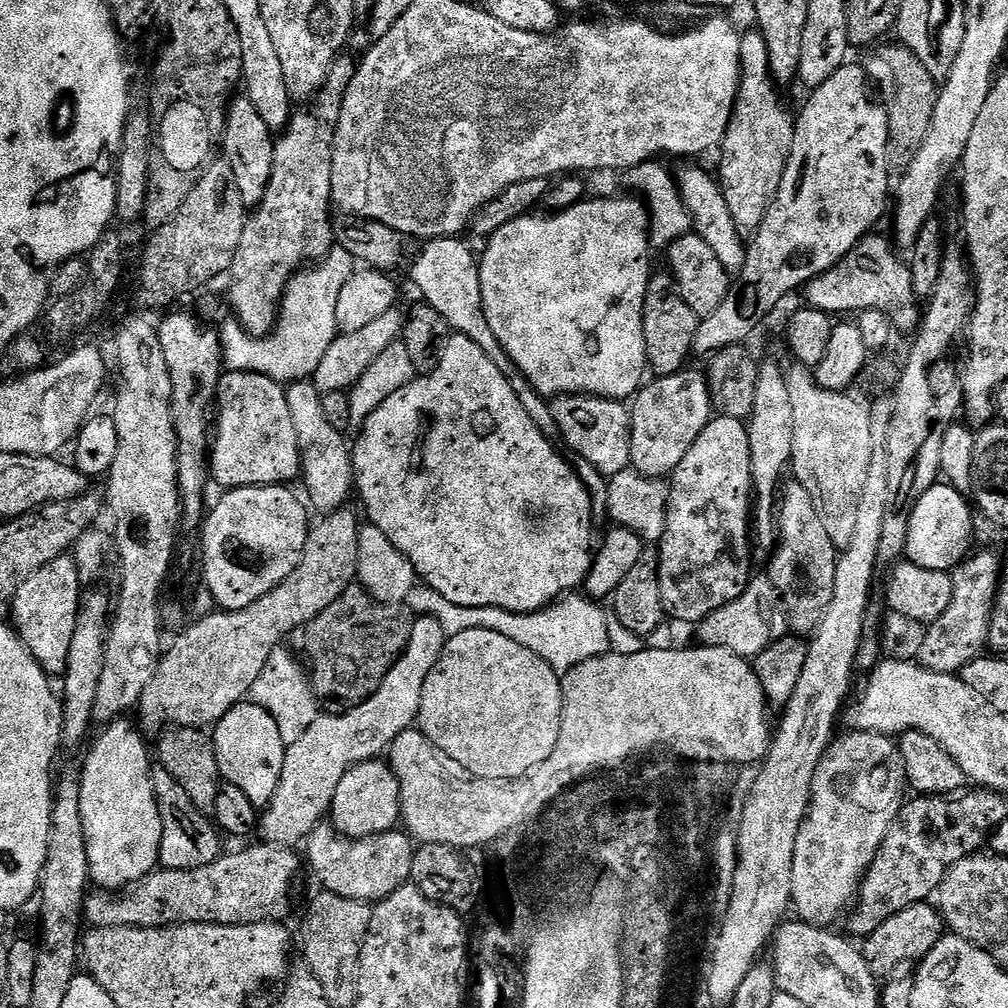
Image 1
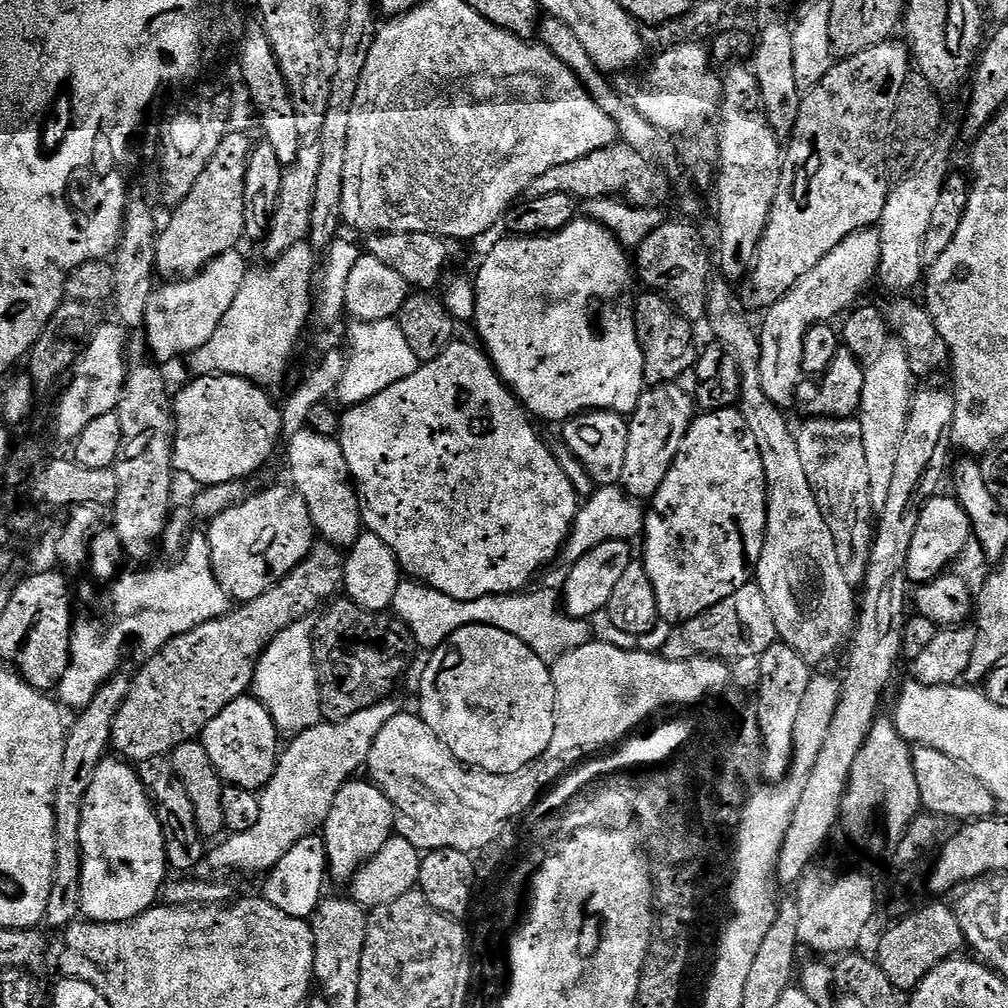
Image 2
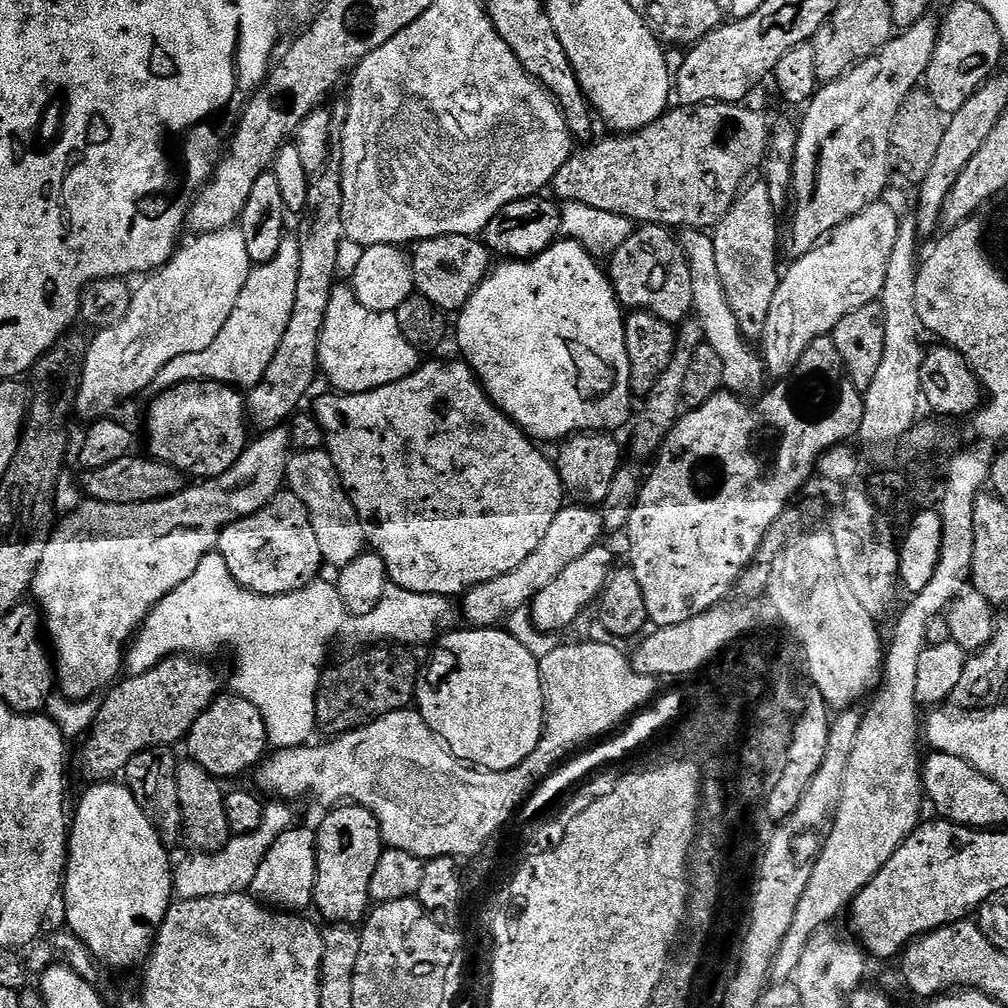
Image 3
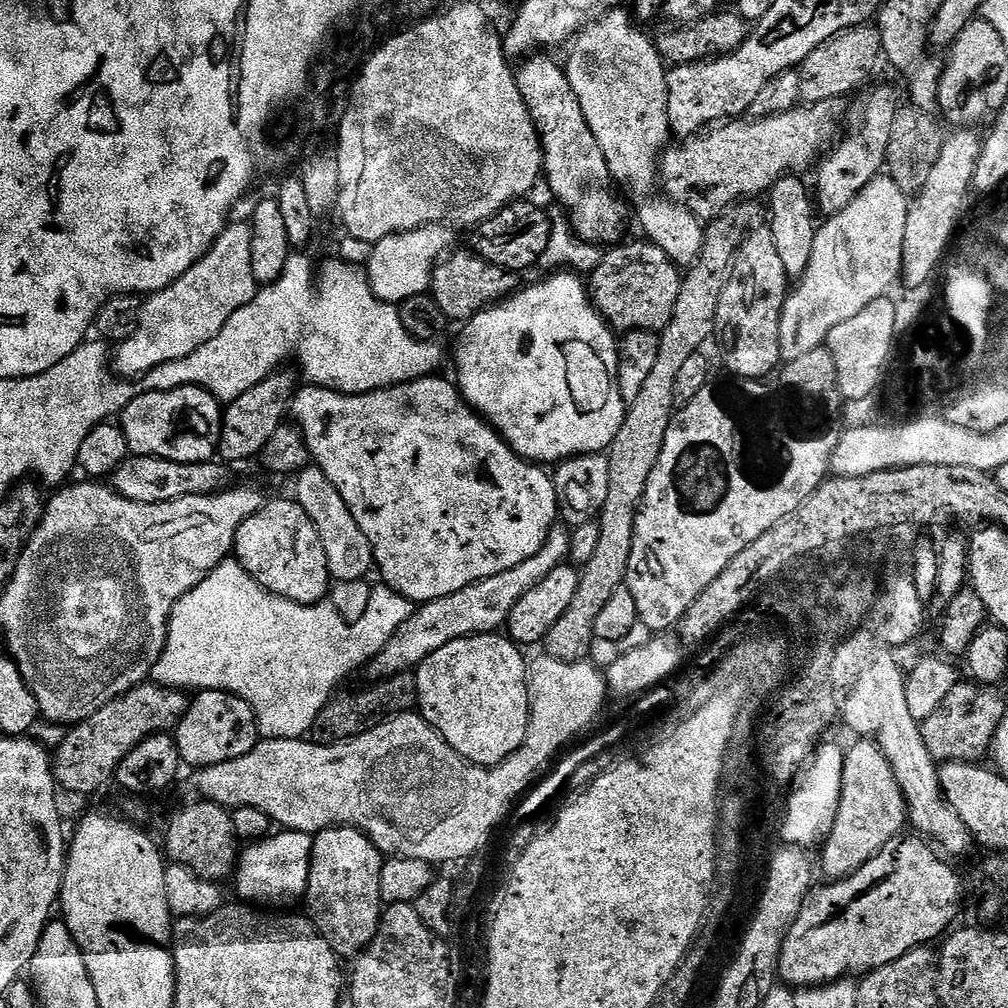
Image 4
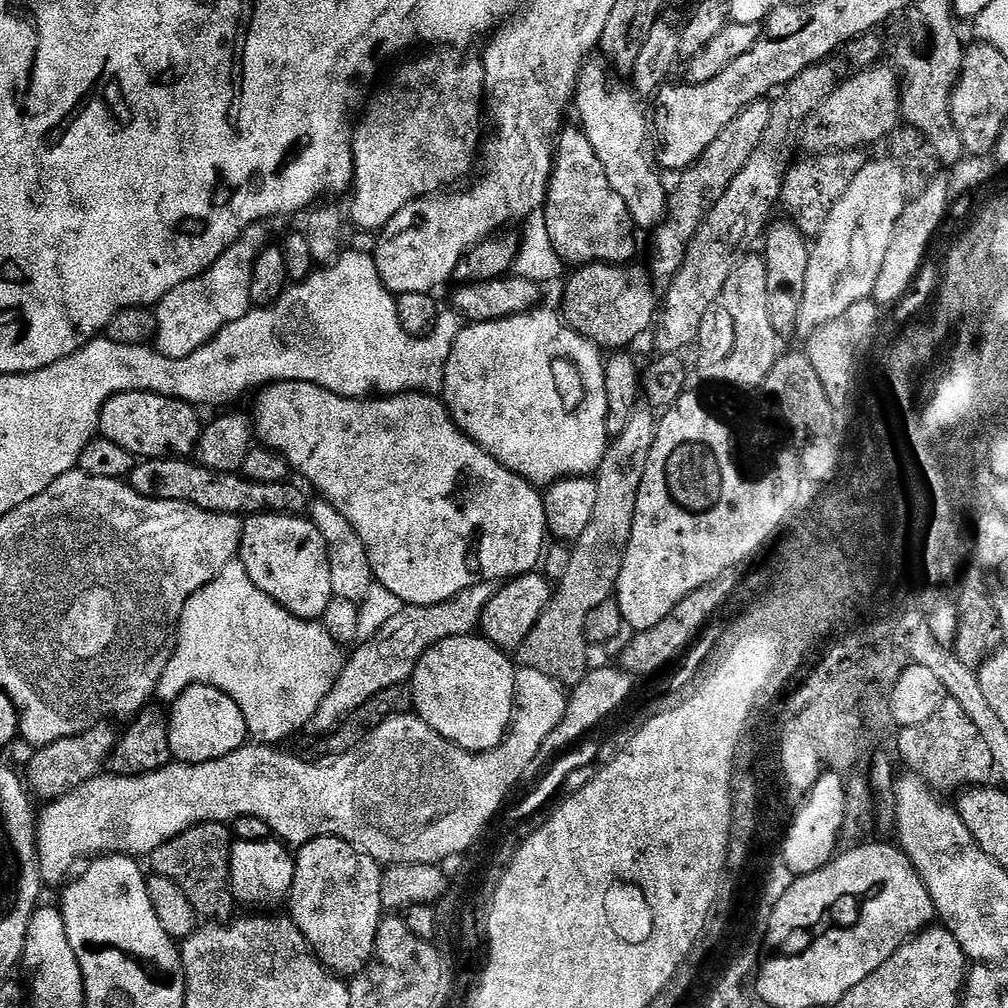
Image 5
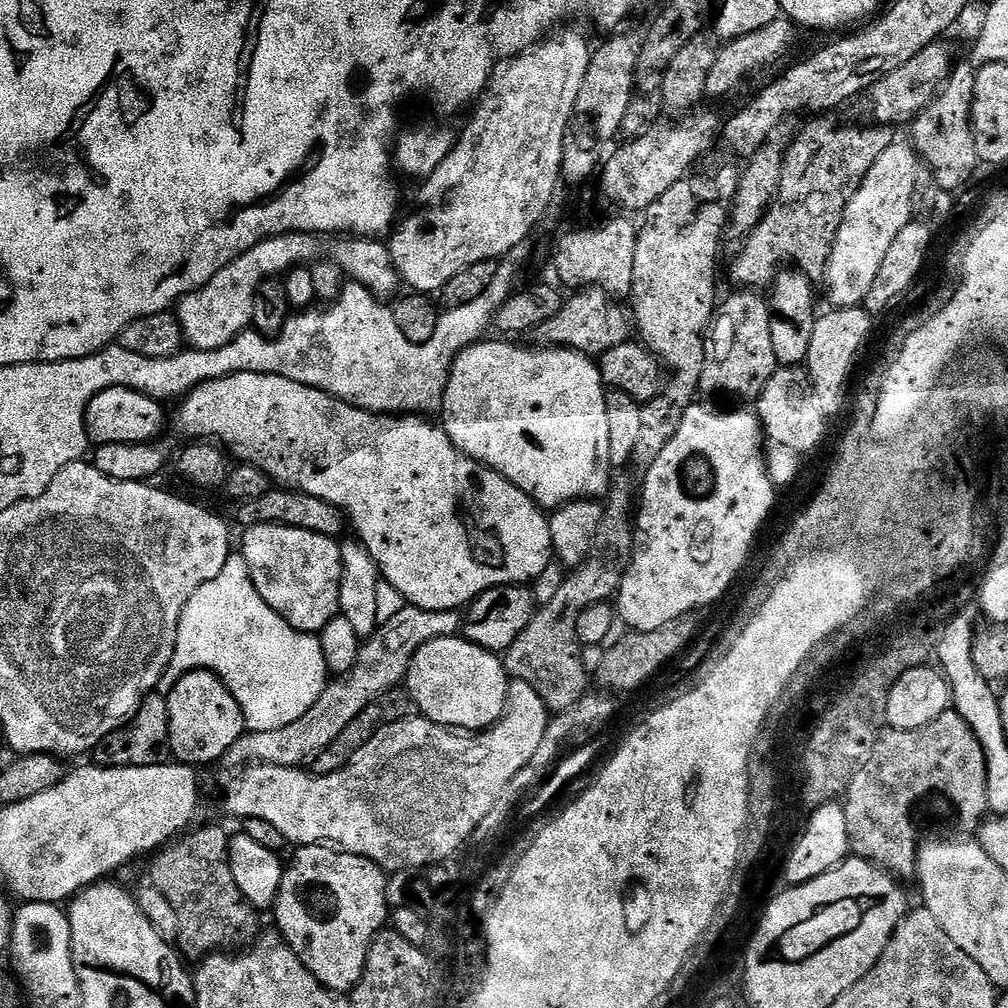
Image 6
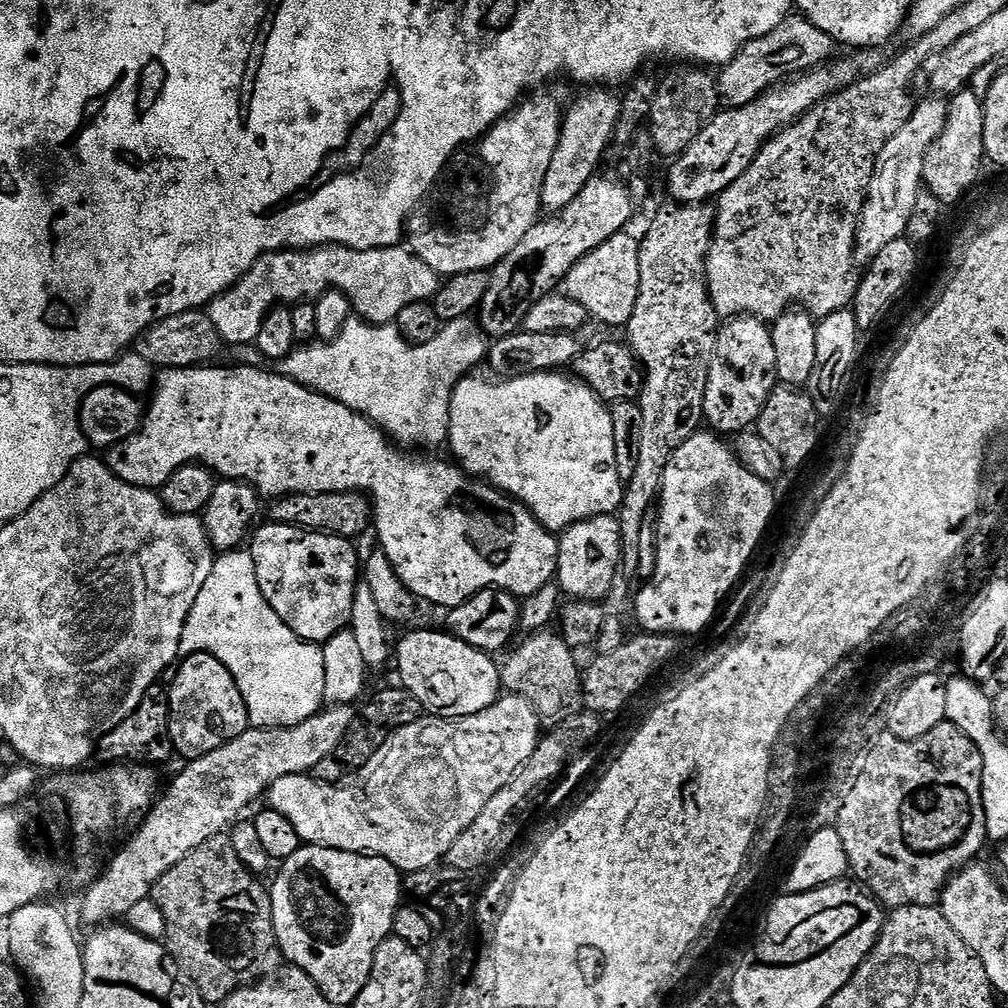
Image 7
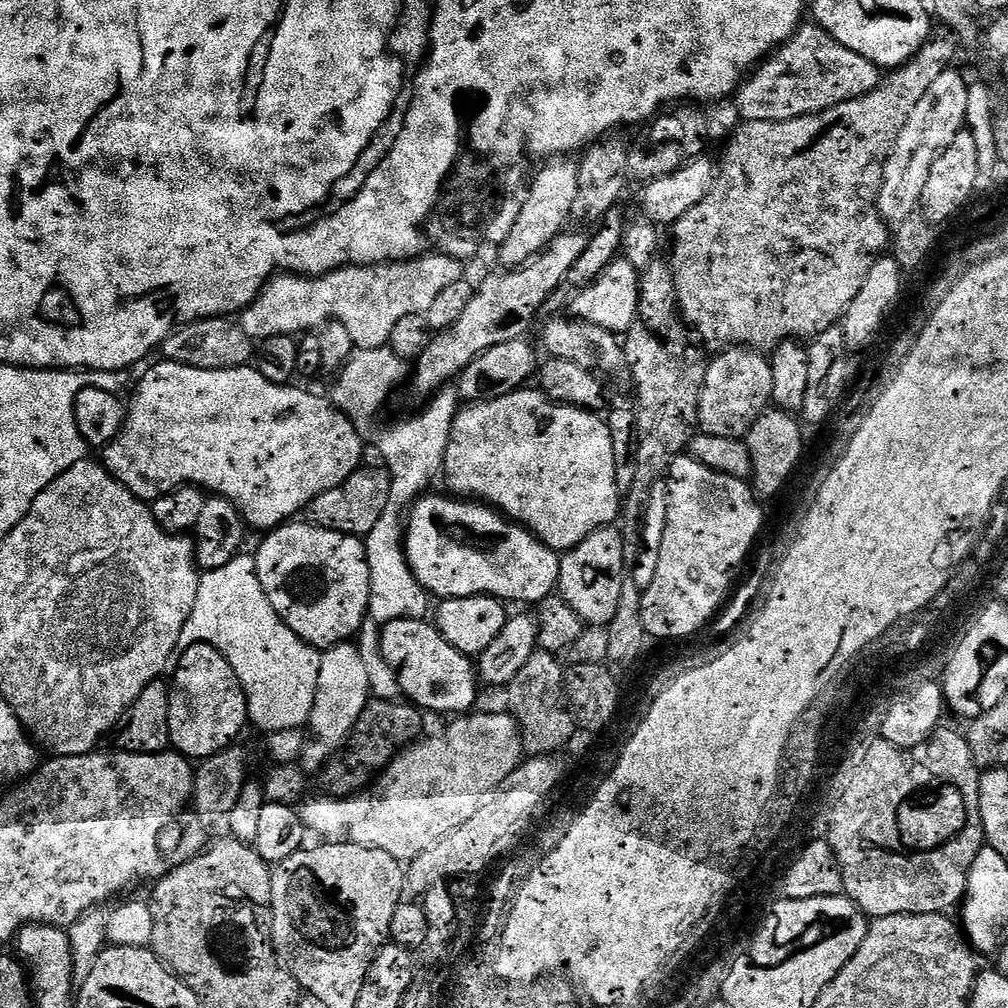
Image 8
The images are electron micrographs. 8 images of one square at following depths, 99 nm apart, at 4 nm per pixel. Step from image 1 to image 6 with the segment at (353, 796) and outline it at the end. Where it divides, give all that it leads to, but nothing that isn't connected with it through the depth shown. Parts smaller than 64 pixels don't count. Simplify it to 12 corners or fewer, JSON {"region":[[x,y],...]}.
{"region":[[295,849],[275,927],[320,984],[351,993],[389,923],[385,869]]}

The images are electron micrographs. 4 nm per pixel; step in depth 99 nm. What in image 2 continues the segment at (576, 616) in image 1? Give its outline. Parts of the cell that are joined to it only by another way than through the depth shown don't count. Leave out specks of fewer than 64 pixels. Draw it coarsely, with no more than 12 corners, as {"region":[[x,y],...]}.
{"region":[[405,579],[391,611],[435,650],[471,624],[555,662],[589,643],[588,620],[540,588],[477,600]]}

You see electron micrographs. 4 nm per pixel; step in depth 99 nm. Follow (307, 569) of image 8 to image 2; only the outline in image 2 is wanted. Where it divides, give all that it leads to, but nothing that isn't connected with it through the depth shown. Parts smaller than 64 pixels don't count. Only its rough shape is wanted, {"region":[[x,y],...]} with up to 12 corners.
{"region":[[268,488],[211,517],[214,574],[236,602],[308,557],[310,510]]}

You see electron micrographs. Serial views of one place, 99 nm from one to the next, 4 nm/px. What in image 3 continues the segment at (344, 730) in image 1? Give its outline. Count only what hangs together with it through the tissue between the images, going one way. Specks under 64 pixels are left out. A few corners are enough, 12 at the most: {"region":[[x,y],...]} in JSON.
{"region":[[269,803],[254,834],[192,854],[172,873],[175,895],[247,893],[270,846],[293,827],[291,807]]}

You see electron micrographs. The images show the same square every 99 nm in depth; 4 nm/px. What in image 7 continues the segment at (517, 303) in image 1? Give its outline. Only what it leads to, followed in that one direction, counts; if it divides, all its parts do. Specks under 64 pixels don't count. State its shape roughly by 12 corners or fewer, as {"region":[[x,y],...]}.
{"region":[[460,380],[447,447],[553,534],[619,513],[605,401]]}

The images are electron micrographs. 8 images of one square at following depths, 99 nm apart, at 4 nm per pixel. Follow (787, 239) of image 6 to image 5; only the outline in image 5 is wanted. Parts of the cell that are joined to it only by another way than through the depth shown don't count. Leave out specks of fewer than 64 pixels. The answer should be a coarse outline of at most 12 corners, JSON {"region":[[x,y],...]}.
{"region":[[863,151],[819,153],[784,178],[781,203],[805,236],[866,163]]}

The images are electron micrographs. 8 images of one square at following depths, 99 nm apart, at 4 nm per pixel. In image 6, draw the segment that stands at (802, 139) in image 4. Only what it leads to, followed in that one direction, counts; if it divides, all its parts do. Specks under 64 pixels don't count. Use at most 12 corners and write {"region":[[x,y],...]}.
{"region":[[944,38],[886,74],[866,99],[877,125],[911,125],[958,60]]}

